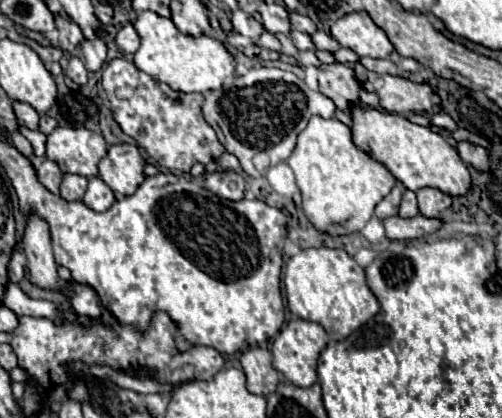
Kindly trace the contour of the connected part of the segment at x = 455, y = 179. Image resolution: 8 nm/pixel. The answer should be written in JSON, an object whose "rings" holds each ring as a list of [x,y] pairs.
{"rings":[[[350,104],[352,116],[352,142],[366,154],[370,154],[376,162],[384,164],[390,174],[404,184],[404,188],[416,192],[420,188],[432,186],[450,196],[462,196],[470,190],[470,172],[456,150],[430,128],[412,124],[400,114],[380,112],[374,108]]]}

